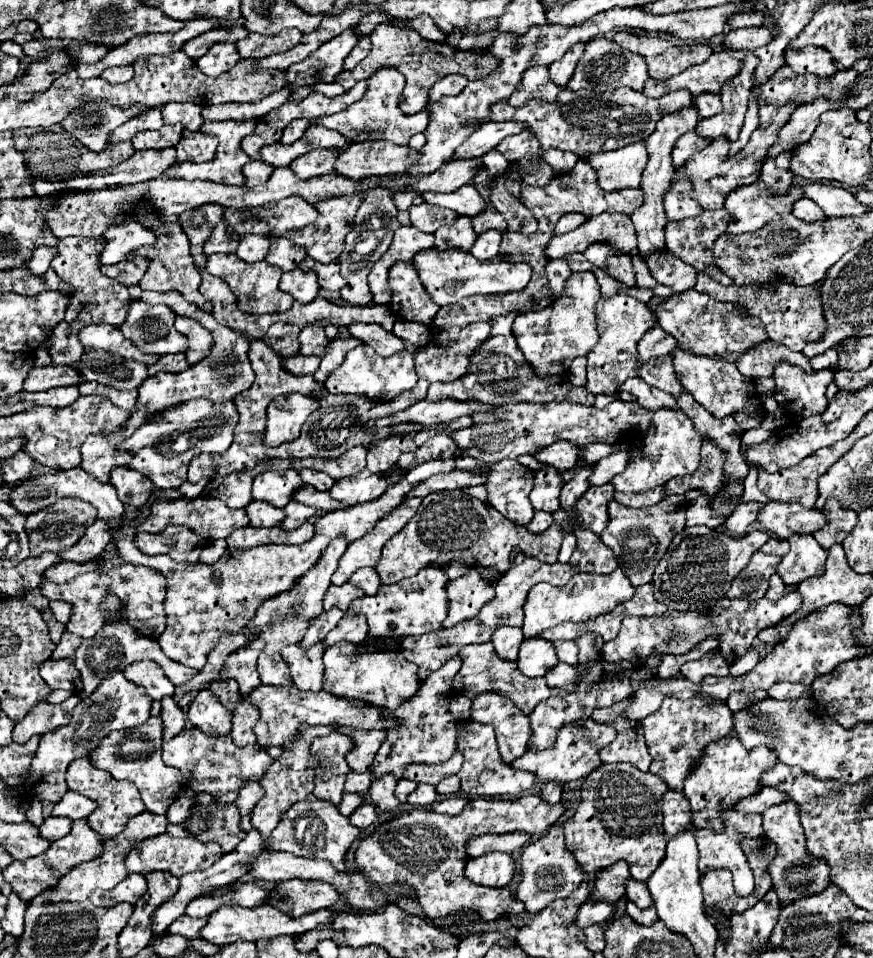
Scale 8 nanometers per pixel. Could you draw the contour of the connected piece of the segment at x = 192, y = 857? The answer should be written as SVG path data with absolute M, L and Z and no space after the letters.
M169 824L165 834L143 840L141 844L137 844L137 848L133 848L133 852L131 852L131 872L147 874L147 872L153 872L153 870L163 870L163 872L171 872L173 876L181 878L189 872L197 872L197 870L205 870L205 868L213 866L219 858L221 858L221 848L217 844L199 842L187 830L185 824Z

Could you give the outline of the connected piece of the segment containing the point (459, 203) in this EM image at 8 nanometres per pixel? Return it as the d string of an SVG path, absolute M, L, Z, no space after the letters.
M465 186L459 188L457 192L451 194L439 194L439 192L423 192L423 202L427 204L437 204L441 208L449 208L455 210L461 216L477 216L477 212L481 212L481 208L485 208L485 202L481 200L479 192L473 186Z

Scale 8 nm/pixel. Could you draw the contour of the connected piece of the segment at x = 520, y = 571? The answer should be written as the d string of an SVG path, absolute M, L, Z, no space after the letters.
M525 558L521 564L515 564L513 570L505 572L505 576L501 576L495 584L495 598L481 608L481 612L473 618L473 620L465 620L453 628L439 628L437 632L429 632L429 634L421 634L421 636L411 636L411 638L403 638L401 644L401 654L405 656L407 662L417 664L419 668L419 676L421 680L425 680L429 674L433 674L435 670L439 670L447 660L451 660L453 656L457 656L457 652L467 646L467 644L485 644L491 640L491 634L499 628L499 626L523 626L523 604L525 598L531 590L531 586L539 584L539 582L547 582L551 586L563 586L569 582L571 576L575 576L577 572L573 572L573 568L569 568L569 564L541 564L539 560L529 560Z

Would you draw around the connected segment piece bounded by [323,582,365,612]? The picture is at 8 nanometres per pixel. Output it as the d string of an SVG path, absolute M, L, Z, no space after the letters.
M343 584L343 586L331 586L329 592L325 594L323 598L323 608L329 610L333 606L341 608L343 612L347 612L349 604L355 600L355 598L361 598L365 592L361 592L361 588L355 588L353 584Z

